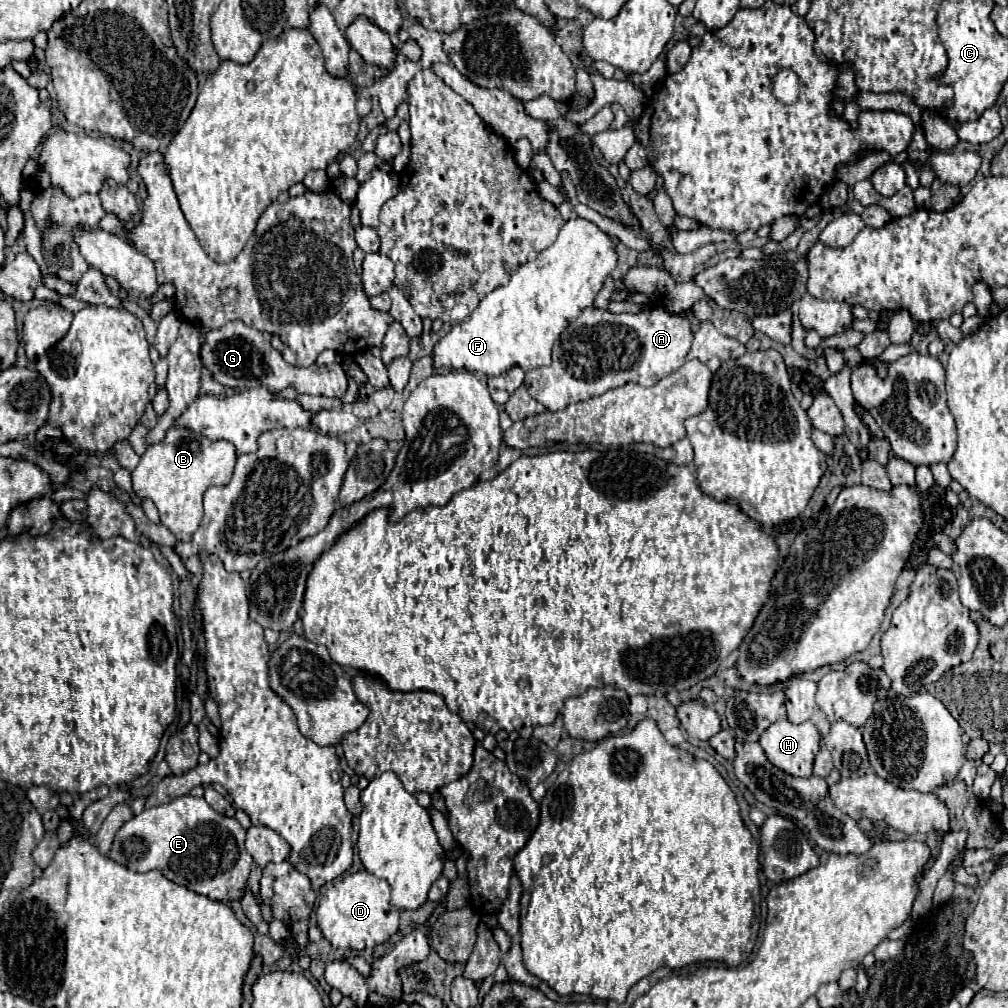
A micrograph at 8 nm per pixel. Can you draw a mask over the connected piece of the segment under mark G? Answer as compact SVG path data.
M230 321L220 329L206 331L204 345L200 347L200 359L204 367L212 373L212 377L230 389L250 389L256 385L264 385L270 391L282 391L288 385L294 385L298 393L306 395L326 395L326 397L342 397L346 393L346 373L340 363L332 365L310 365L306 369L288 365L282 355L270 347L270 335L258 329L244 325L242 321Z

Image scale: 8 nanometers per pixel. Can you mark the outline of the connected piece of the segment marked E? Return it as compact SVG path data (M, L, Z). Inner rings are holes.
M184 795L166 805L144 809L132 817L114 837L108 857L132 871L162 871L170 881L206 895L214 901L240 901L248 887L248 875L254 859L244 847L246 831L236 819L216 813L204 797Z

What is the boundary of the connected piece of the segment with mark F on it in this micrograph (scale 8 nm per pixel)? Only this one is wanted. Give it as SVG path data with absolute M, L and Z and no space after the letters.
M570 219L556 241L534 261L520 265L510 281L488 293L468 321L454 325L432 351L436 369L466 369L486 377L498 377L512 367L532 371L550 365L550 351L560 333L582 309L594 303L606 277L616 267L610 237L586 219Z

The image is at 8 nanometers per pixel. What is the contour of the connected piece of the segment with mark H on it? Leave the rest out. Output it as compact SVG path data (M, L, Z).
M784 719L760 735L760 745L774 767L794 777L810 777L812 761L820 751L820 733L812 721L794 725Z

